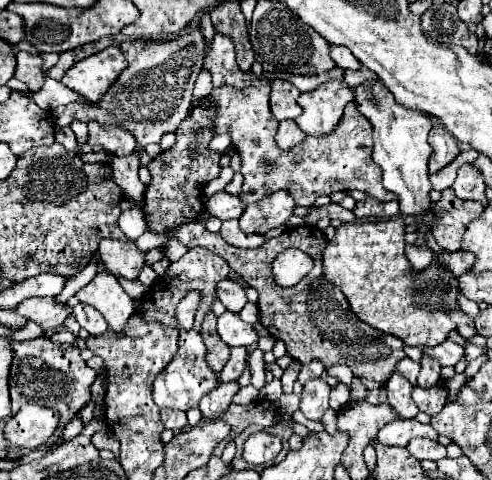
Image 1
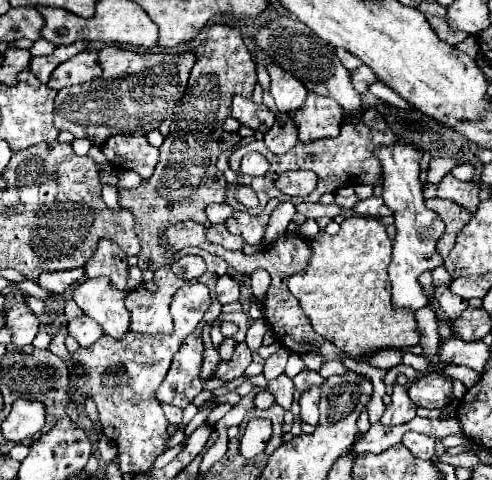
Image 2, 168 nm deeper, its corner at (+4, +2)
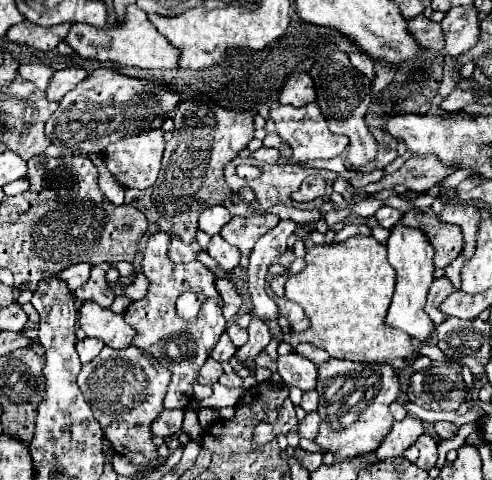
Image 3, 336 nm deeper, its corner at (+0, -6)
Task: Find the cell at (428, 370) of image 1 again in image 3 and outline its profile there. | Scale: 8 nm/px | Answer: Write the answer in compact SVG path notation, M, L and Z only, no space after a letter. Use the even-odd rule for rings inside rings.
M437 278L431 288L429 288L429 296L427 296L427 306L425 306L425 312L431 316L431 320L439 326L441 320L445 320L447 316L439 310L439 304L453 292L453 284L449 278Z

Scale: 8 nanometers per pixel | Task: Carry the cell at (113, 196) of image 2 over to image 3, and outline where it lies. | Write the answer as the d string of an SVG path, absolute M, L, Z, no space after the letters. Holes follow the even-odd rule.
M89 156L89 158L99 166L99 184L101 184L105 198L111 200L115 206L121 206L123 204L123 192L125 192L123 186L119 182L115 182L115 178L107 172L101 156Z

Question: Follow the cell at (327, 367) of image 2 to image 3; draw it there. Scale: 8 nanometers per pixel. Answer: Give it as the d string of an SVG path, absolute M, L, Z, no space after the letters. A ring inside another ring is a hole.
M291 352L287 356L279 356L277 358L277 372L281 376L281 380L287 386L297 386L303 392L313 390L315 388L315 380L317 380L317 368L311 360L307 360L305 356Z

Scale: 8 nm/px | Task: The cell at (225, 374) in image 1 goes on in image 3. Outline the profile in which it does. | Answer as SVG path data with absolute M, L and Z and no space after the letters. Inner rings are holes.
M223 334L221 340L219 340L219 344L211 350L211 358L215 358L217 362L227 362L235 352L237 352L237 348L231 344L229 336Z

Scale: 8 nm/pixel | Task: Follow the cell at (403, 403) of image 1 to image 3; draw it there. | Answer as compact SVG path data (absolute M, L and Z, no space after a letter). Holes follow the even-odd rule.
M407 416L405 420L401 422L395 422L389 436L385 436L385 440L381 442L381 446L375 450L375 456L379 460L385 460L385 458L397 458L401 456L409 444L413 444L417 440L417 436L423 434L423 424L421 420L413 418L413 416Z

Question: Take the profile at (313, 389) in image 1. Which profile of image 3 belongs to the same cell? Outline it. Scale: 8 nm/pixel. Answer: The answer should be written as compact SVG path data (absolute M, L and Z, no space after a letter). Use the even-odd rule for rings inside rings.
M317 412L307 414L307 416L299 422L297 434L299 434L299 438L315 440L315 438L317 438L317 434L319 434L319 414L317 414Z

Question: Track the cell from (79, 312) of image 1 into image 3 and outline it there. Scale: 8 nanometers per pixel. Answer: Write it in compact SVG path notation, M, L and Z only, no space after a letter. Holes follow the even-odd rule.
M85 338L85 340L79 340L75 346L77 346L77 352L79 352L79 356L81 356L81 362L87 364L87 362L91 362L91 360L101 352L101 348L103 348L105 344L101 344L101 340Z

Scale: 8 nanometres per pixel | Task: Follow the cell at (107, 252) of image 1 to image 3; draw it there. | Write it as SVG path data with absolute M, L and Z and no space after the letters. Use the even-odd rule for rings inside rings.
M105 262L93 266L89 280L87 280L81 288L77 288L77 290L73 292L75 300L79 300L79 302L91 300L91 302L99 304L101 308L109 308L111 302L113 302L113 298L115 298L115 294L113 294L113 290L107 286L107 278L105 278L107 270L109 270L109 264L105 264Z

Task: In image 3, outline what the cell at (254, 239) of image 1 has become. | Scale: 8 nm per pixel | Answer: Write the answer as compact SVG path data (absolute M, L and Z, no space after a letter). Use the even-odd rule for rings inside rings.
M219 234L211 238L207 252L219 264L223 274L229 274L239 264L239 260L241 260L241 254L237 252L237 248L233 248L229 242L225 242Z

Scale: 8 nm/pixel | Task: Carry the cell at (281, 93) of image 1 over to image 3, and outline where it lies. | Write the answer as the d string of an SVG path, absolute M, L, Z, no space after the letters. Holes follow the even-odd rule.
M293 74L285 82L281 90L279 104L291 104L291 106L305 106L309 102L315 102L317 94L313 88L313 78L309 74Z

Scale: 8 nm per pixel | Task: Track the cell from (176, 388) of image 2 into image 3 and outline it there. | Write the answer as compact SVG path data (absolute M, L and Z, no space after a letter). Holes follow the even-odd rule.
M165 232L149 236L147 246L143 250L143 262L141 262L141 270L149 282L149 290L145 298L131 302L123 316L125 322L137 332L133 338L133 346L139 346L143 352L155 356L161 364L167 362L165 366L171 372L171 382L167 386L163 406L171 410L173 408L185 410L193 400L193 380L197 380L199 368L205 364L209 352L219 342L219 336L225 332L227 326L221 314L221 298L213 288L215 274L209 268L205 268L199 260L187 264L171 262L167 256L169 242L171 236ZM181 292L199 292L205 296L195 320L181 320L181 316L177 314L176 301ZM171 358L183 358L183 360L171 362Z

